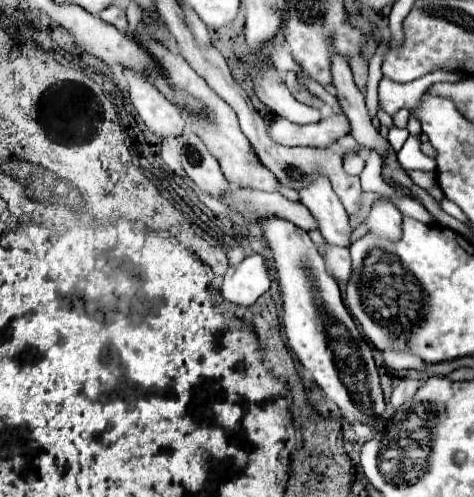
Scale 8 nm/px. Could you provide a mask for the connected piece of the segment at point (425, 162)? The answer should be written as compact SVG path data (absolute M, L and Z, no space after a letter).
M409 134L407 142L403 144L403 148L397 152L397 160L405 170L425 170L431 172L435 170L435 160L427 158L421 154L419 150L419 136L417 134Z

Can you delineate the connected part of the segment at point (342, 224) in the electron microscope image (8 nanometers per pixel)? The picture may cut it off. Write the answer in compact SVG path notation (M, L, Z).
M327 178L315 180L309 188L299 190L301 202L309 208L313 218L319 224L319 232L327 240L327 244L335 244L341 248L347 248L351 244L351 226L347 212L333 192Z

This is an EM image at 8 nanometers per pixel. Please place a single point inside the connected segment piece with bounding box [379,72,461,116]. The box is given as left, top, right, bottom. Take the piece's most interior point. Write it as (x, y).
(392, 96)

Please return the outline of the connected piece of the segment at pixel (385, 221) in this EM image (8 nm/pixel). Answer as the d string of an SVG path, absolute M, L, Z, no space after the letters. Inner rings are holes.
M379 200L373 204L367 218L369 232L383 236L387 240L399 240L401 236L401 212L389 200Z

